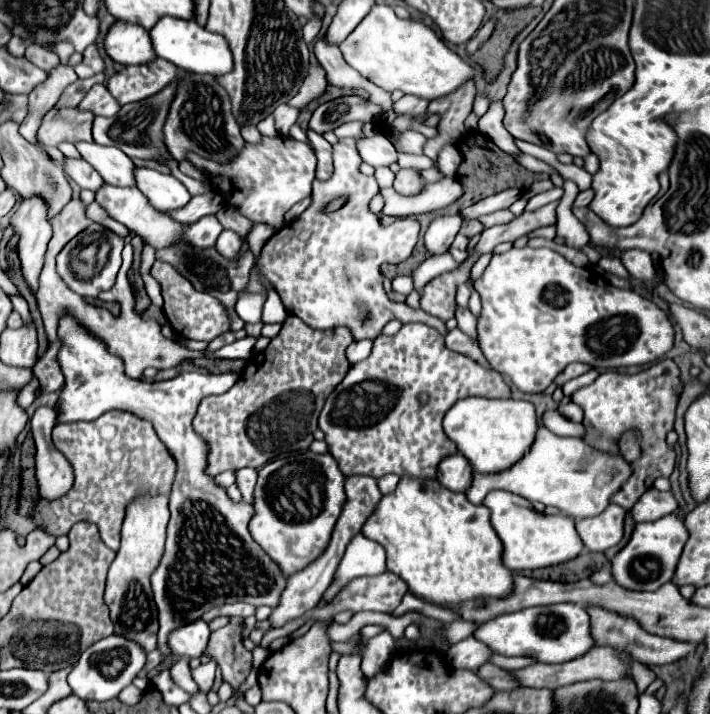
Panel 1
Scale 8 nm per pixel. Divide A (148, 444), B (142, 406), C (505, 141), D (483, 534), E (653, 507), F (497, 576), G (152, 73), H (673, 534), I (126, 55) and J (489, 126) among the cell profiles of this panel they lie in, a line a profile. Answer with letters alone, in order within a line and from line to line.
A
B
C J
D F
E
G
H
I

